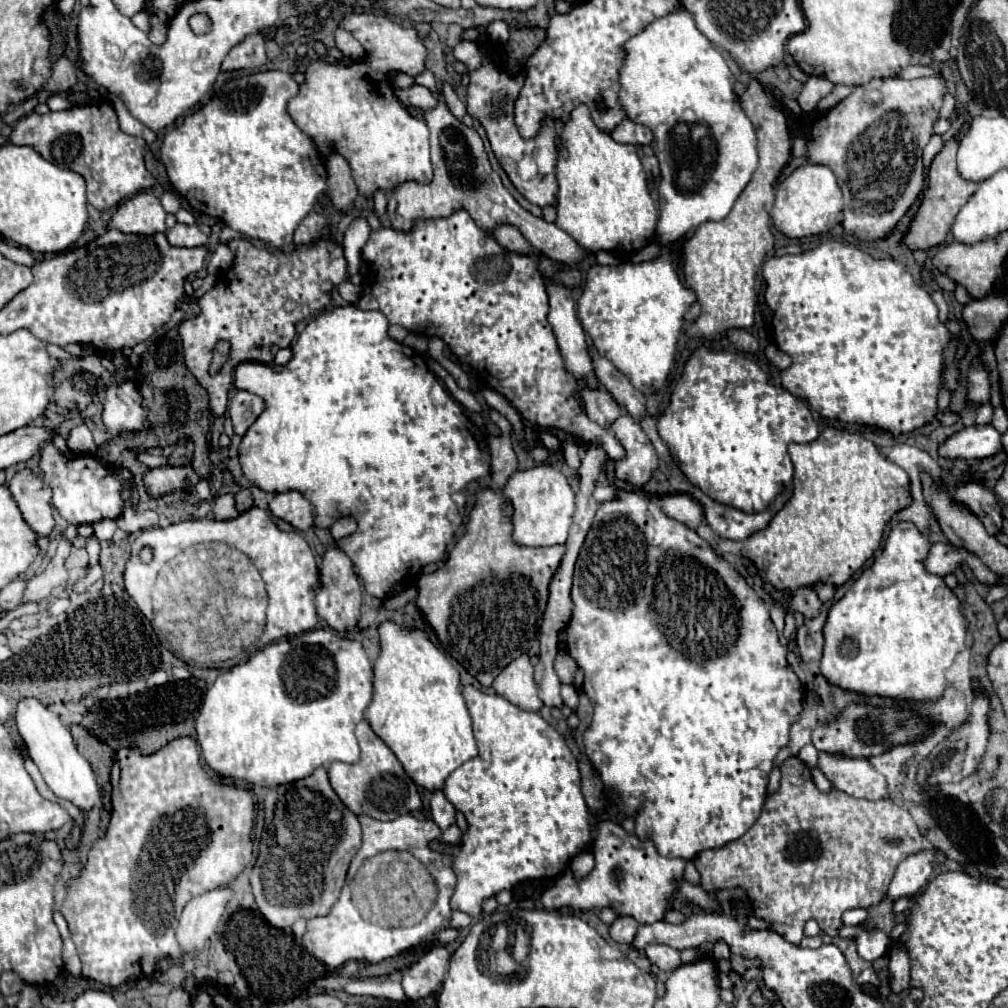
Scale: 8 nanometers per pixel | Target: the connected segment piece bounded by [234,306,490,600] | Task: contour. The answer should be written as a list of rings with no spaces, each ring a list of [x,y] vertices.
[[[356,306],[334,308],[330,312],[324,312],[320,318],[312,320],[304,328],[304,332],[298,336],[298,342],[292,346],[292,350],[294,350],[294,358],[280,372],[276,372],[268,364],[256,364],[256,362],[244,362],[236,368],[236,378],[234,378],[236,388],[258,394],[266,402],[266,410],[248,428],[248,432],[244,434],[244,438],[240,442],[240,448],[238,448],[240,466],[246,474],[246,478],[264,492],[274,492],[274,494],[288,492],[288,490],[302,492],[312,504],[314,526],[316,527],[329,528],[335,518],[354,516],[358,520],[358,530],[352,536],[336,542],[336,546],[350,556],[350,560],[354,562],[356,576],[362,578],[368,594],[372,594],[380,600],[392,598],[398,592],[416,584],[416,574],[420,574],[426,564],[438,562],[444,558],[446,546],[452,542],[458,526],[462,524],[462,512],[464,512],[464,502],[466,502],[466,496],[464,496],[466,484],[470,480],[490,474],[490,454],[488,454],[486,436],[464,416],[462,408],[448,394],[444,384],[428,370],[424,358],[410,346],[398,344],[388,336],[388,320],[380,312],[364,312]]]

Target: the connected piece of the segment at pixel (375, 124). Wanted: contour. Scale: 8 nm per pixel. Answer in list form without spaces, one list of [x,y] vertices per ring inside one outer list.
[[[348,14],[340,26],[348,30],[366,48],[366,58],[350,66],[338,66],[336,62],[328,64],[324,60],[312,62],[306,70],[306,82],[300,86],[298,96],[294,96],[288,102],[288,114],[292,116],[292,120],[296,120],[296,126],[314,140],[316,148],[322,154],[330,154],[332,148],[328,148],[326,144],[334,144],[334,150],[340,152],[350,162],[354,182],[362,194],[372,194],[374,188],[382,188],[390,192],[396,184],[404,180],[428,182],[432,178],[428,126],[418,118],[414,118],[398,102],[388,82],[390,70],[398,72],[402,68],[404,74],[412,74],[412,76],[424,72],[426,48],[418,40],[416,30],[404,30],[400,24],[394,24],[392,20],[374,14]]]

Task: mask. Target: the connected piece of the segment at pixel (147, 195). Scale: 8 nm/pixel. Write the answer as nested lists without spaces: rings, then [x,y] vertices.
[[[138,192],[124,200],[114,212],[110,226],[132,234],[166,232],[166,212],[152,192]]]

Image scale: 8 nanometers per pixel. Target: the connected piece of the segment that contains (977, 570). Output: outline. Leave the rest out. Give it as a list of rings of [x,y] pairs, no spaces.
[[[938,542],[930,548],[924,564],[930,574],[938,574],[938,576],[946,576],[946,574],[954,572],[958,566],[968,566],[974,572],[974,576],[978,578],[978,582],[982,582],[986,586],[1000,584],[1000,576],[996,572],[992,572],[974,552],[968,552],[964,548],[954,548],[954,546],[942,544],[942,542]]]

